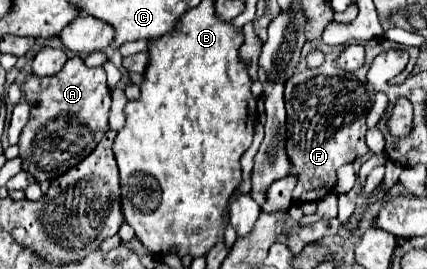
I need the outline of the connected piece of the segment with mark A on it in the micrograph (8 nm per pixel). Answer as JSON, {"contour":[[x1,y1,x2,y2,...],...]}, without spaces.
{"contour":[[80,56,70,58,64,68,52,78,34,78,32,74,24,80,26,102,30,102,30,120,20,134,20,158,22,170,30,172,36,182,48,182,62,176,66,170,80,164,108,132,108,110,110,110,110,88,106,84,104,68,88,68]]}

